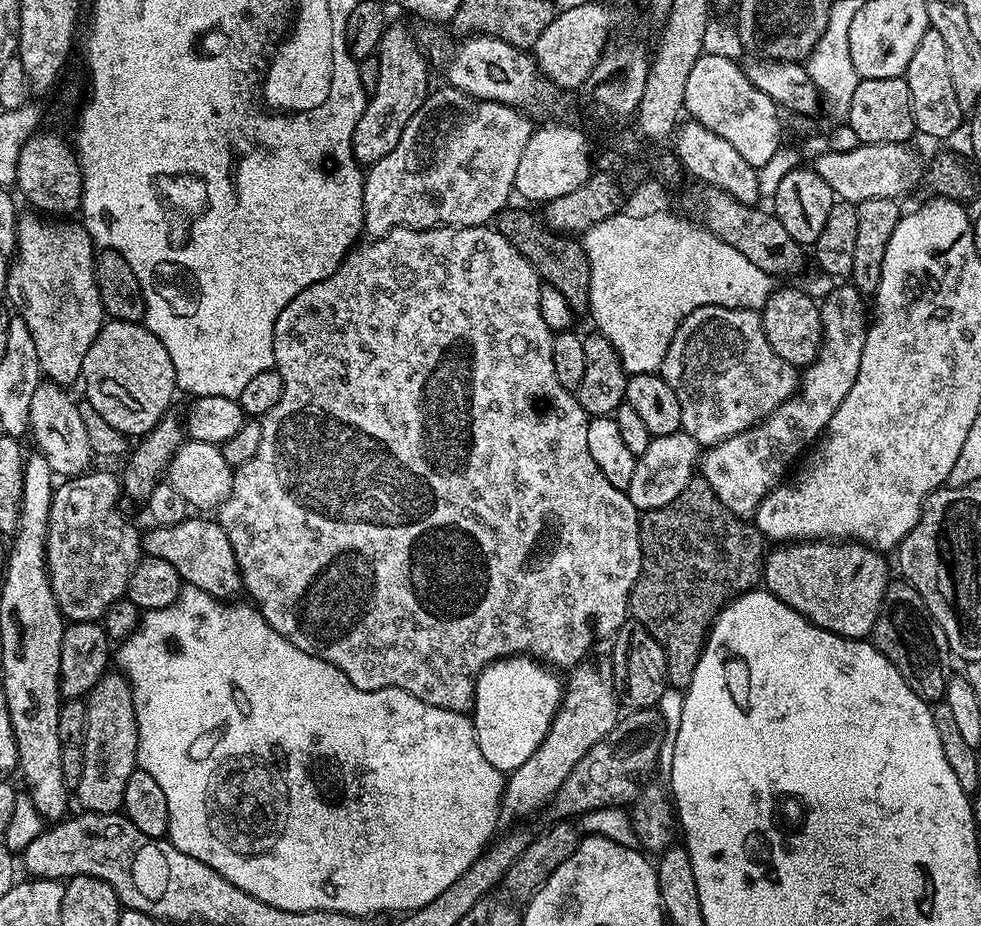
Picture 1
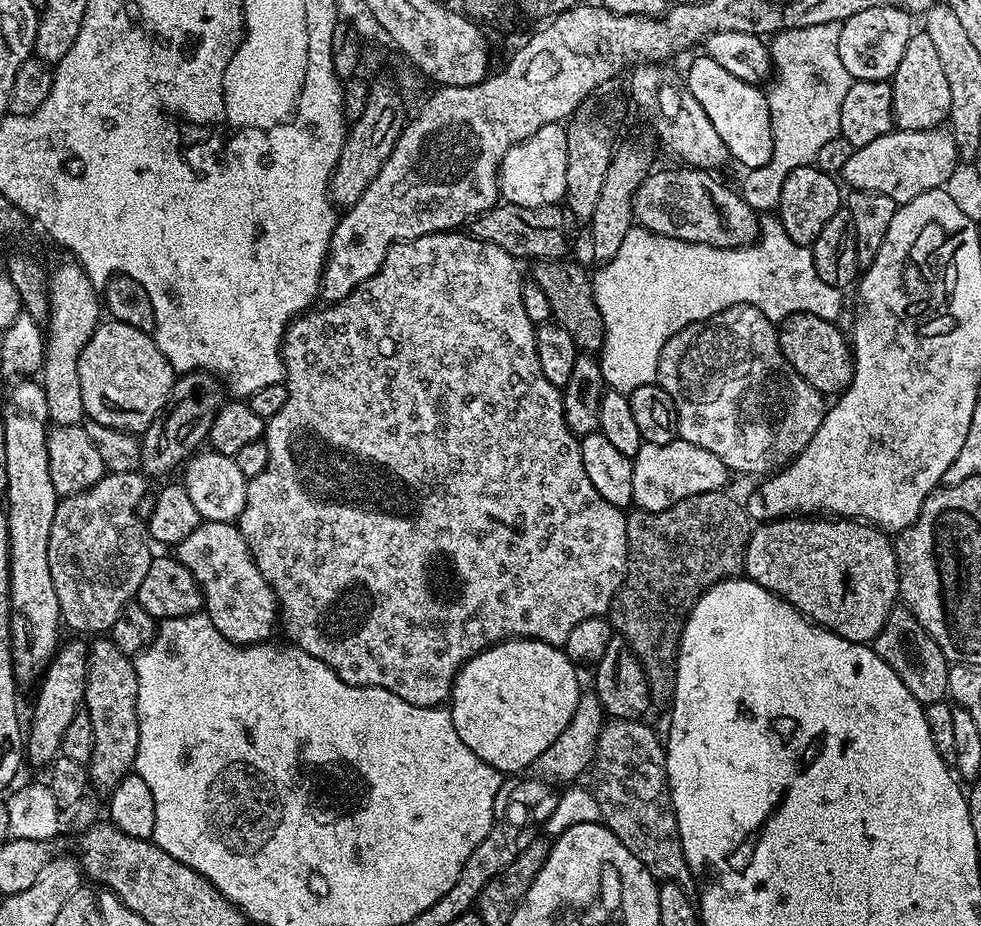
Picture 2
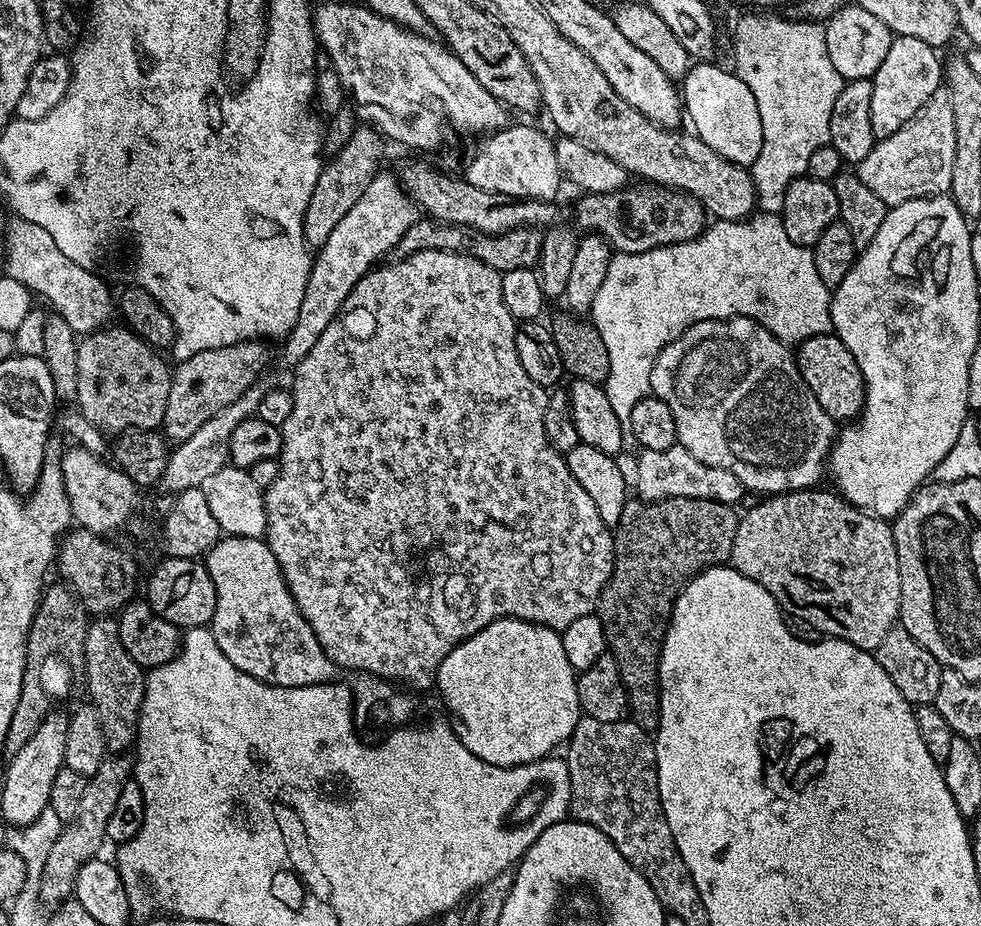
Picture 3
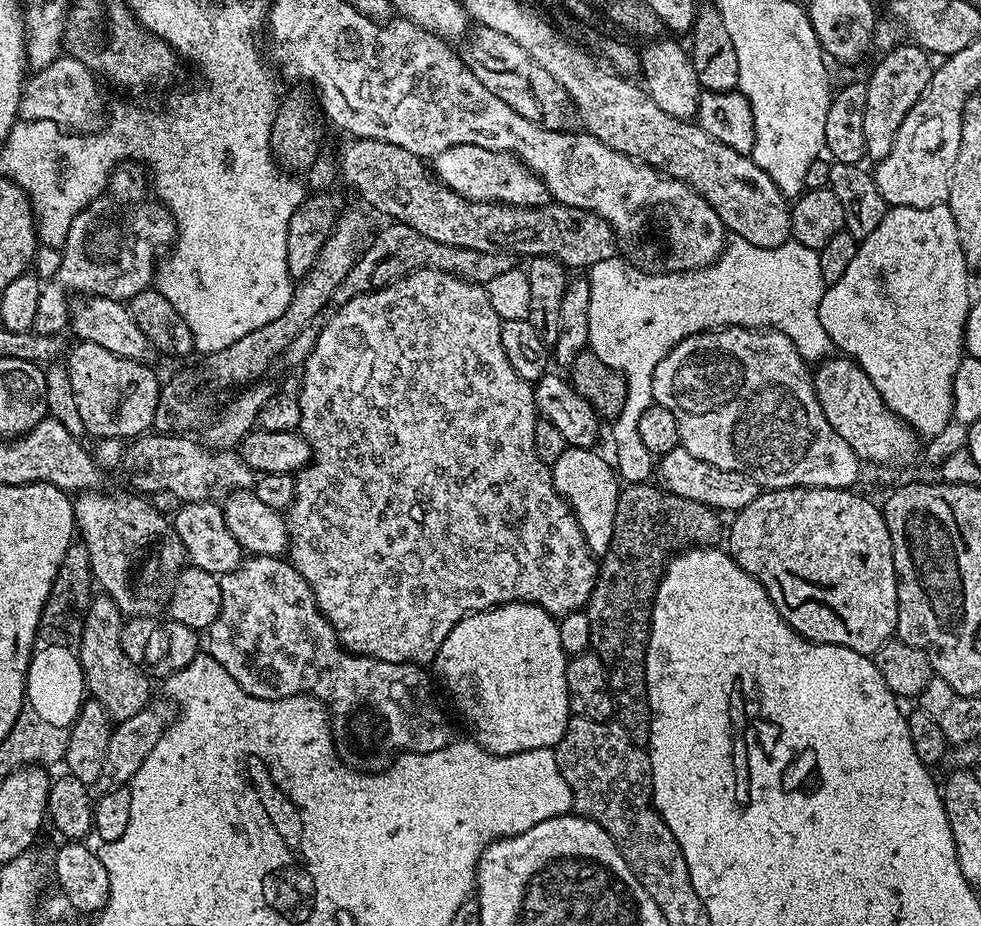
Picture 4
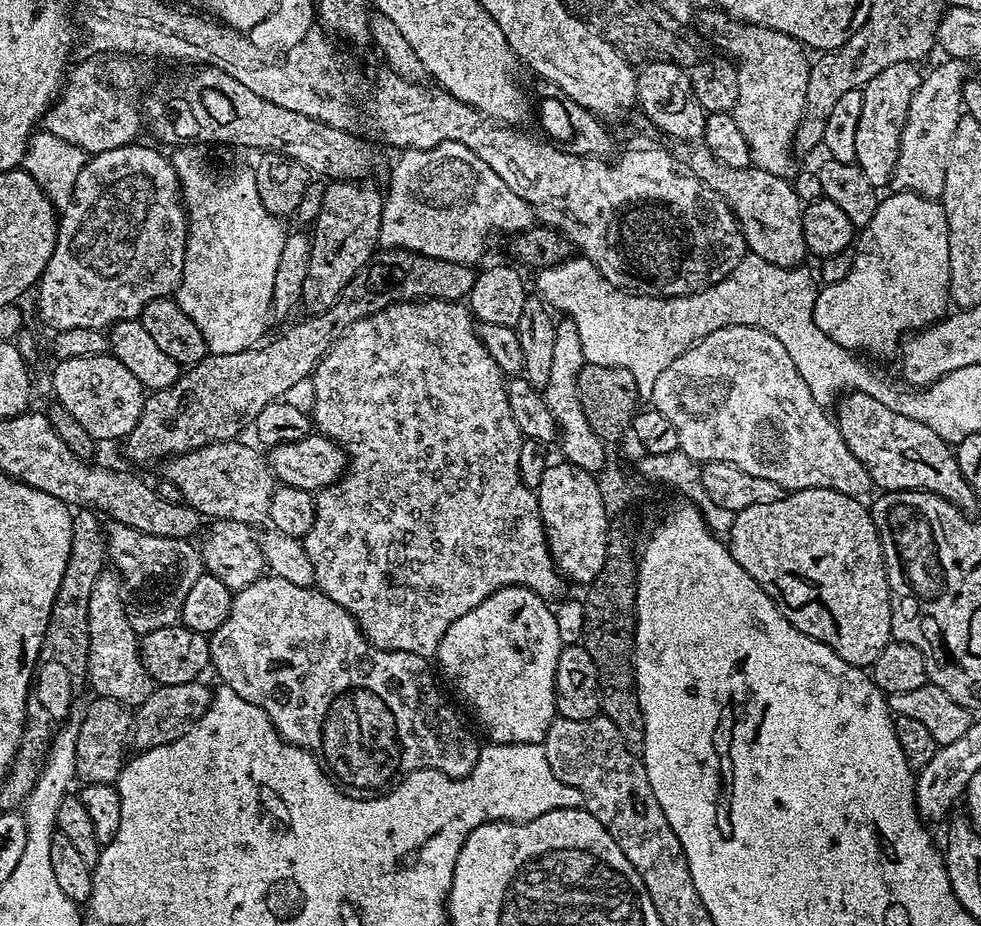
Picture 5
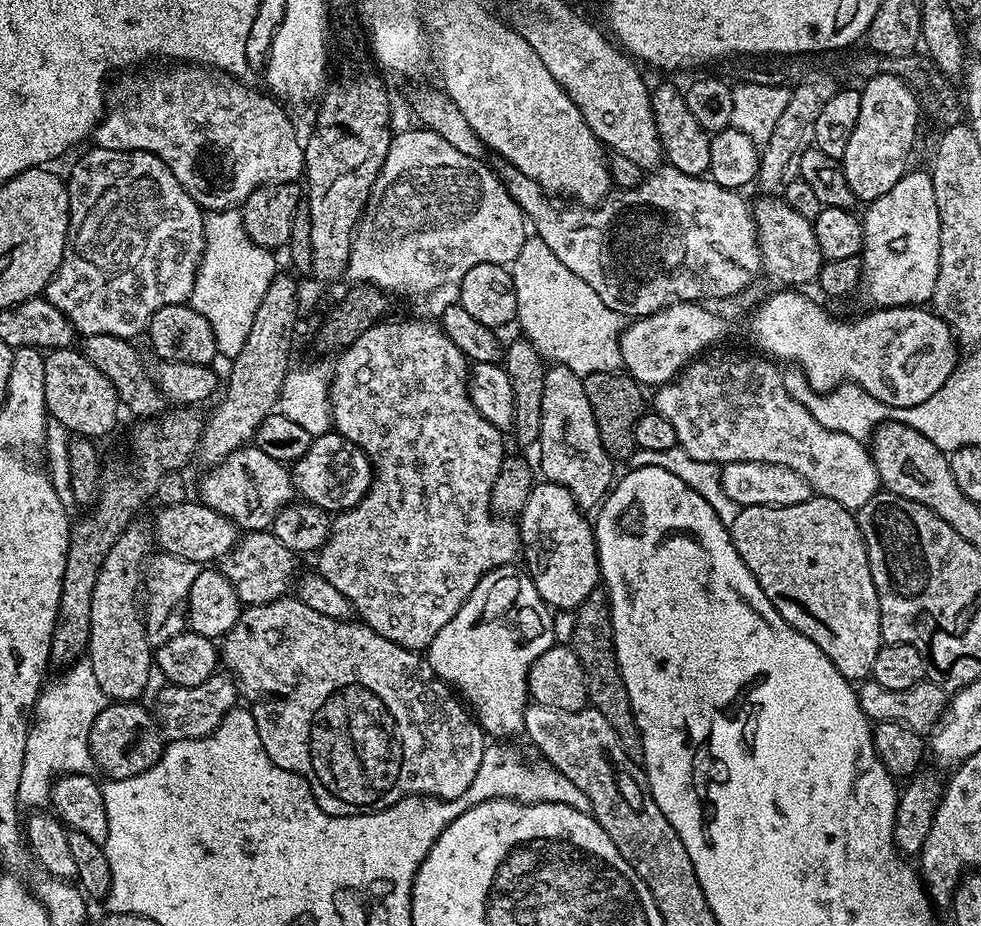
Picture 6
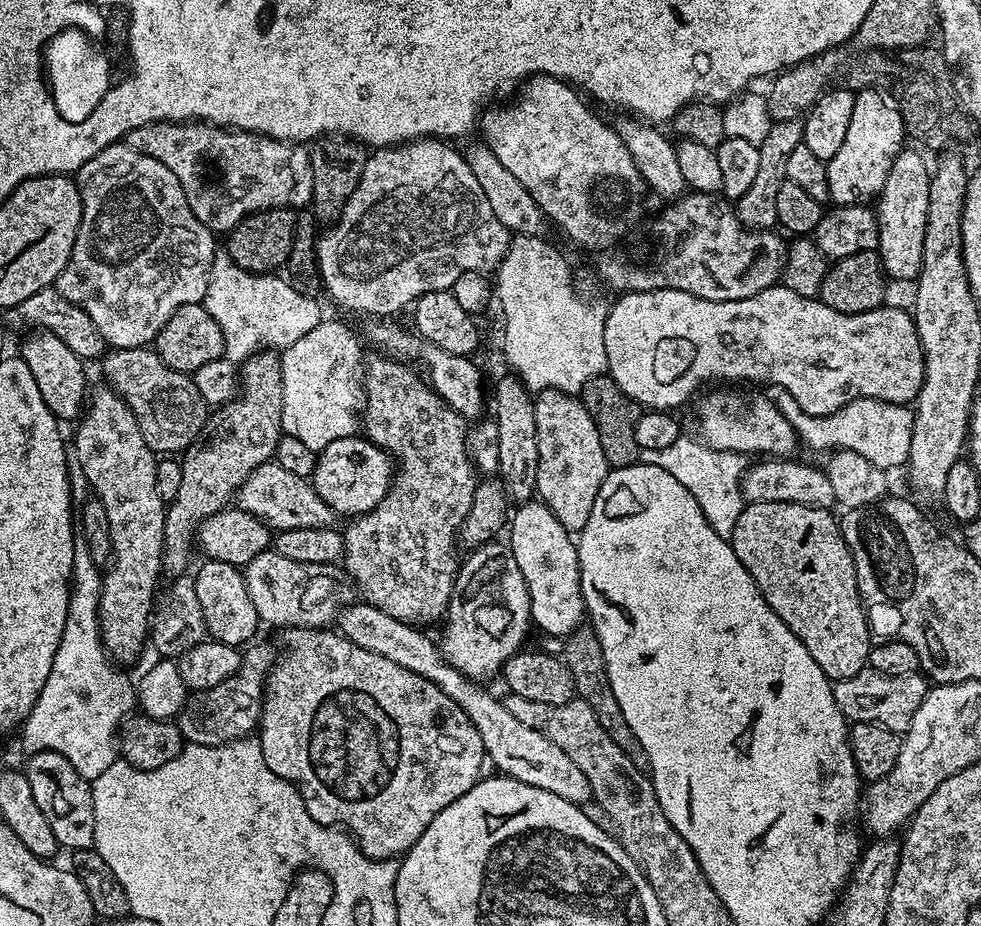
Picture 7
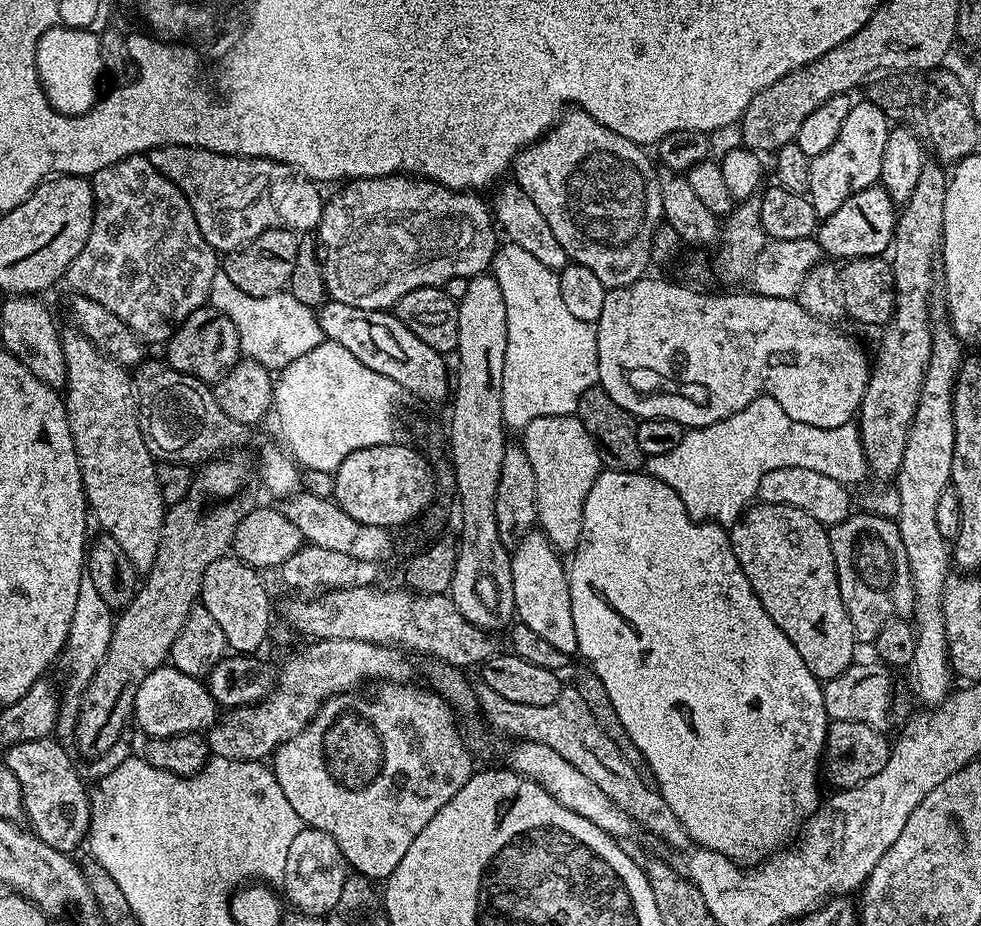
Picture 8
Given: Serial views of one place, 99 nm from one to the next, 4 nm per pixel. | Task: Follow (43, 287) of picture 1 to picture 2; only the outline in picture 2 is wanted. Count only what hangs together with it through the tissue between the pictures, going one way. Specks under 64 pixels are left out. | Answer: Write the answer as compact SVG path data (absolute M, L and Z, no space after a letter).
M69 261L53 273L51 271L48 276L49 317L46 321L45 359L40 371L48 419L56 426L80 424L85 417L78 377L78 358L102 316L97 289L95 292L91 280L81 269L83 267L77 261Z

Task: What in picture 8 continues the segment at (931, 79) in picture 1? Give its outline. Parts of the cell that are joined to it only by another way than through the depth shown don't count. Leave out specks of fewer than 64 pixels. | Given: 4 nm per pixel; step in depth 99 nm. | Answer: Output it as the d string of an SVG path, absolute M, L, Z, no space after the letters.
M865 98L853 103L834 146L810 160L812 177L806 195L814 206L817 217L834 214L834 210L838 210L838 206L842 206L846 198L850 198L858 190L873 187L879 181L882 174L882 153L886 151L889 131L890 119L878 106Z

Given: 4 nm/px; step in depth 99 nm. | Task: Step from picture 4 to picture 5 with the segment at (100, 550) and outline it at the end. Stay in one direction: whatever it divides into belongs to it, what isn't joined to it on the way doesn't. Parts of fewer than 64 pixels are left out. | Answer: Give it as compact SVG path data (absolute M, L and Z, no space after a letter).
M115 522L109 525L106 528L108 560L116 563L113 565L115 571L120 573L121 581L129 589L136 588L127 593L124 605L132 629L137 634L143 634L177 623L190 586L194 586L194 582L205 575L199 547L191 539L162 538L158 534L146 534Z

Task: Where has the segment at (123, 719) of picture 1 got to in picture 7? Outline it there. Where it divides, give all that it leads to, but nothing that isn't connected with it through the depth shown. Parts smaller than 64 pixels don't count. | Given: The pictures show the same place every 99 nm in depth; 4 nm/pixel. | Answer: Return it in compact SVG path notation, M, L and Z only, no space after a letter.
M103 386L87 397L86 407L79 417L76 428L76 449L74 455L81 464L89 489L95 499L106 506L106 518L110 518L112 559L110 567L103 573L100 600L100 634L104 650L117 665L132 664L140 656L144 644L150 640L150 617L154 612L156 583L162 577L164 566L164 513L166 502L154 486L157 453L142 434L130 406L111 387Z

